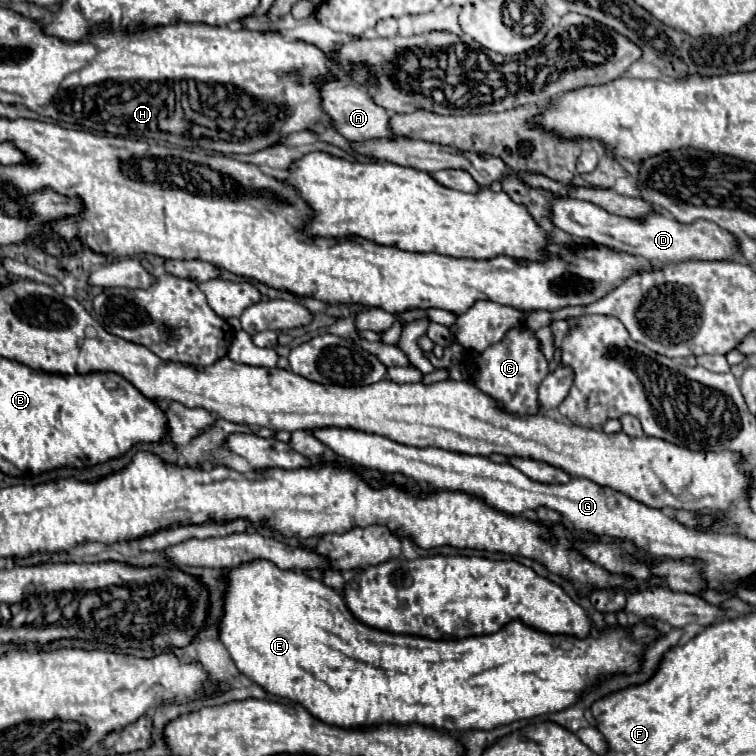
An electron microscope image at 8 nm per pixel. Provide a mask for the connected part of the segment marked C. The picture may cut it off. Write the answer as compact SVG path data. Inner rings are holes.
M512 328L500 344L494 344L486 350L486 356L478 362L478 372L470 380L474 382L484 394L498 400L504 410L518 412L518 414L536 414L538 400L536 400L536 388L548 374L548 362L544 354L538 350L538 340L532 332Z

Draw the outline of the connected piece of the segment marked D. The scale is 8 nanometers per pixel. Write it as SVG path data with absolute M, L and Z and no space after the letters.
M554 198L548 210L548 218L556 228L572 236L586 238L586 240L592 240L594 244L602 244L620 252L638 254L658 264L680 262L686 258L732 260L734 254L738 252L734 236L708 220L698 220L694 224L680 224L674 218L650 214L646 220L638 222L638 220L614 216L592 202L582 202L574 198Z

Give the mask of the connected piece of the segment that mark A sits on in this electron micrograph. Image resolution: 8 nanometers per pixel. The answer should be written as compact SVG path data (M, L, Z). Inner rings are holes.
M328 80L322 84L322 106L330 114L334 128L352 142L366 142L376 138L388 138L394 140L396 134L390 126L390 112L386 108L380 108L372 96L368 96L366 88L360 84L350 84L342 80Z

